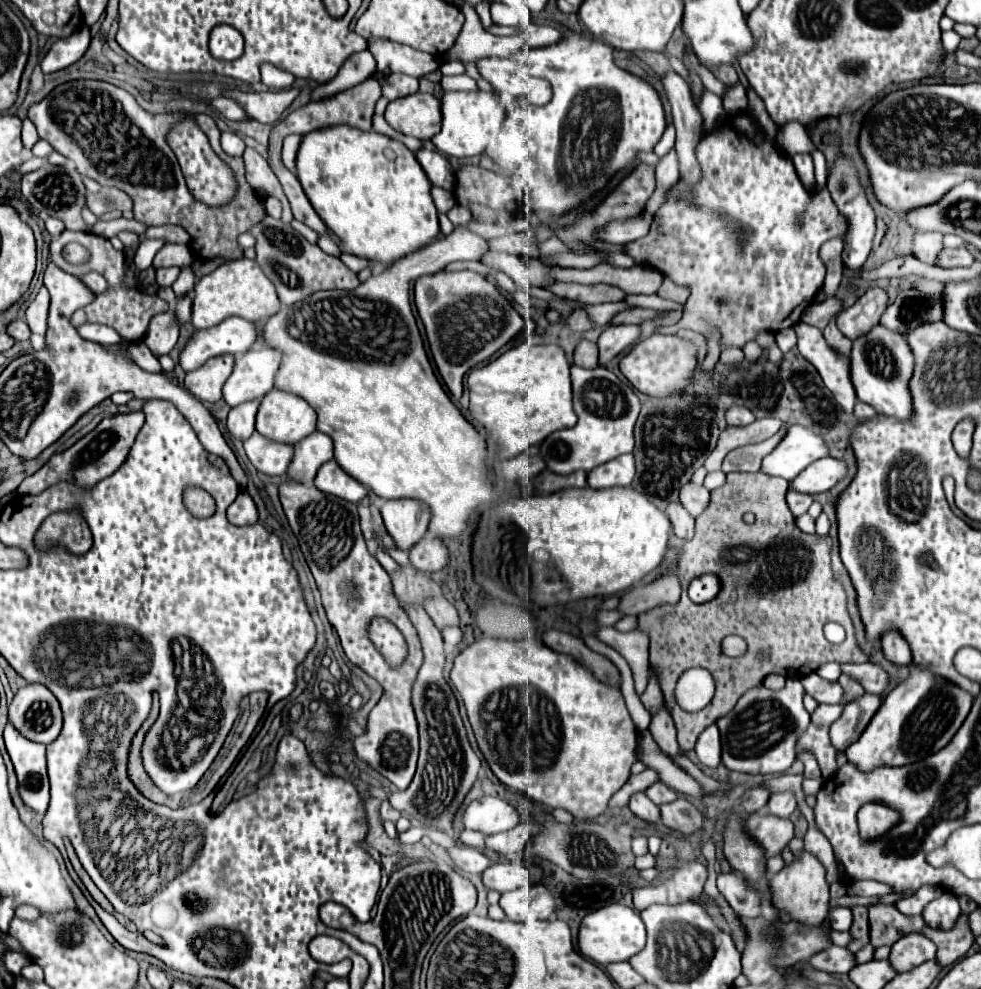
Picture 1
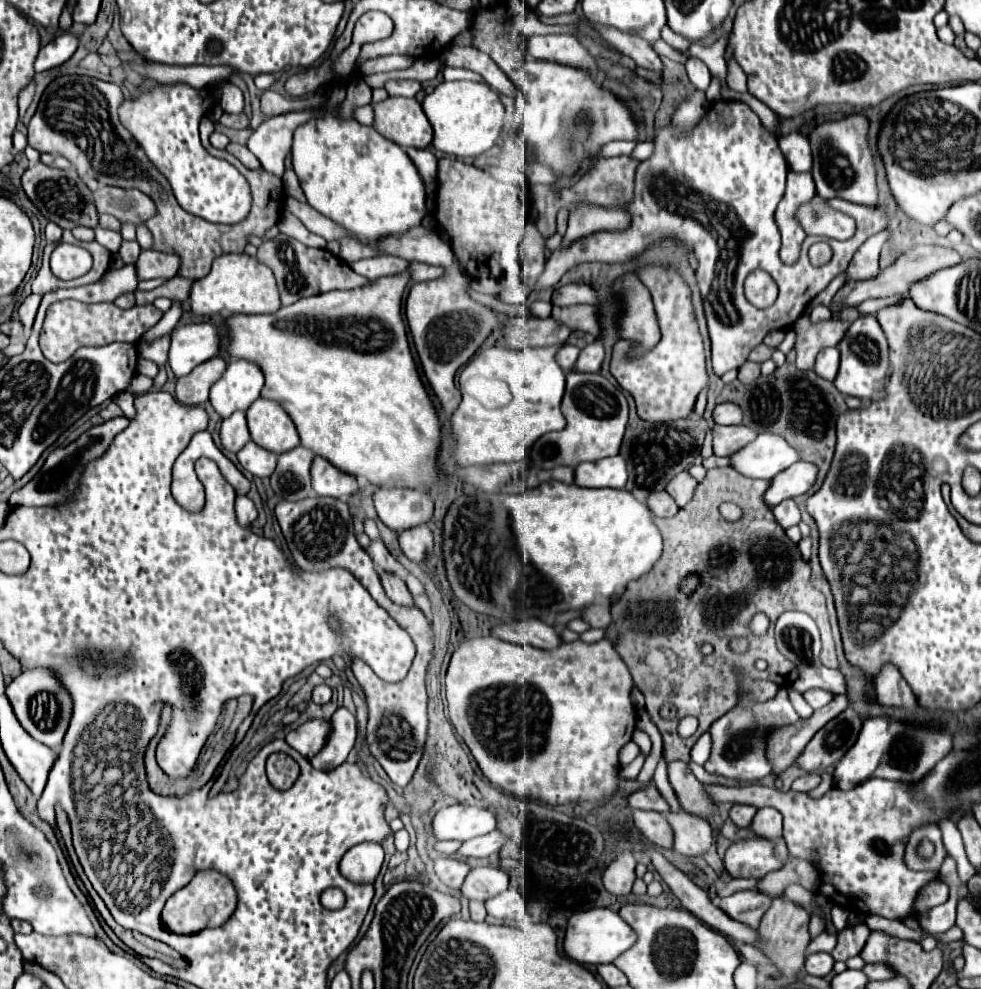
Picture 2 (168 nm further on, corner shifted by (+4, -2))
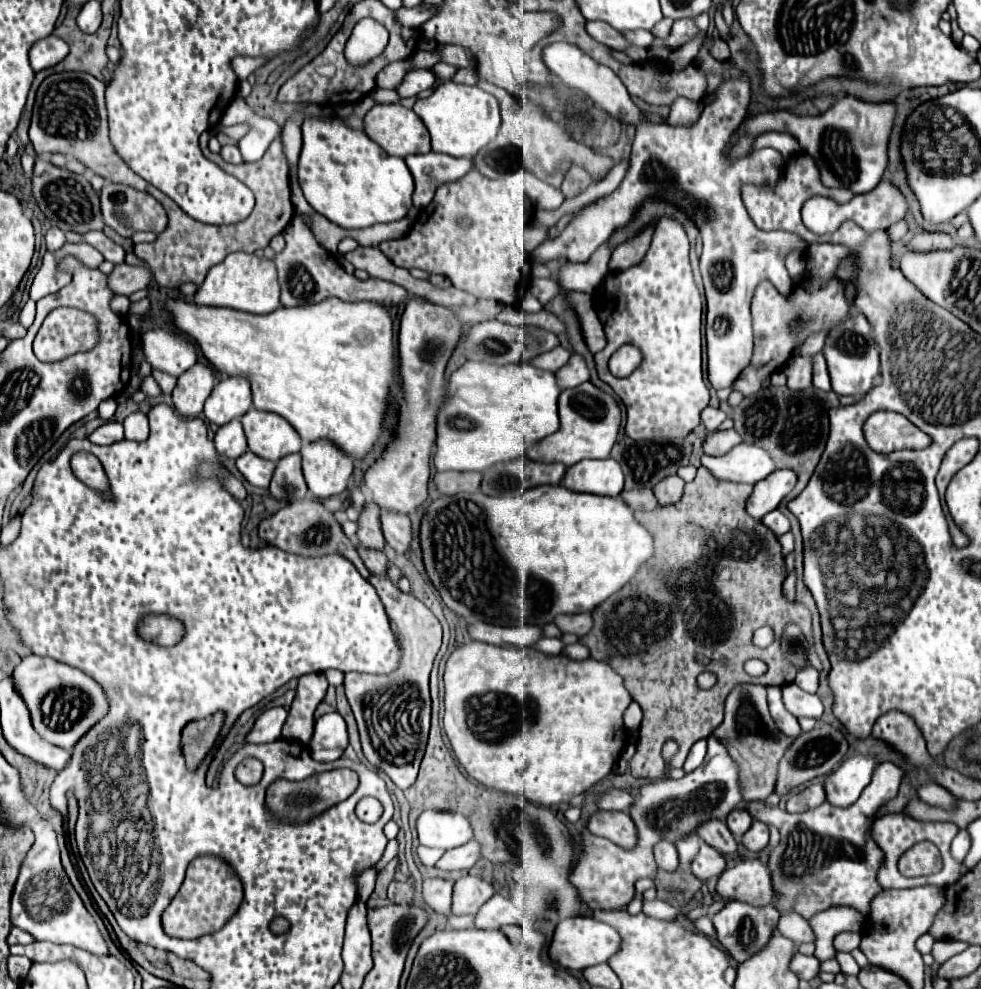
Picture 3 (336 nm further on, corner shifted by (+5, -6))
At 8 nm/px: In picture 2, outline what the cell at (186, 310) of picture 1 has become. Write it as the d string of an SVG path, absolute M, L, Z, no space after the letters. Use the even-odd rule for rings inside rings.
M165 335L165 337L161 337L161 339L153 341L153 343L141 343L139 345L141 357L151 359L159 367L167 365L167 351L169 351L169 335Z

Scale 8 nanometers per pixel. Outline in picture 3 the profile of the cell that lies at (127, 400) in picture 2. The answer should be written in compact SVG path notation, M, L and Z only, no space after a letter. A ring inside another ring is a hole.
M142 411L130 413L124 419L124 429L126 429L126 437L134 439L134 441L144 441L148 437L148 417Z

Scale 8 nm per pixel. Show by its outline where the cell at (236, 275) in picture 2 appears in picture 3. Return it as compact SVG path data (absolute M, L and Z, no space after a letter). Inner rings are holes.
M230 253L222 263L214 265L204 283L198 287L196 305L206 305L206 307L230 307L236 311L246 311L246 313L272 313L274 309L280 307L280 287L274 271L274 263L270 259L260 259L256 255L248 253Z

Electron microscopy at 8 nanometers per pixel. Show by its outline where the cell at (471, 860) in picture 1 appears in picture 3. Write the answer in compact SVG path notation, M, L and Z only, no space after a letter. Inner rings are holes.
M440 877L424 879L424 899L438 913L450 915L452 889L454 889L452 879L440 879Z

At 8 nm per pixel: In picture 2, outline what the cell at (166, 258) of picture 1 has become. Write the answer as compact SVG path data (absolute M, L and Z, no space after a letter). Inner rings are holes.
M141 251L137 263L137 277L139 281L145 279L171 279L177 275L179 271L179 257L177 255L169 255L169 253L159 253L159 251Z

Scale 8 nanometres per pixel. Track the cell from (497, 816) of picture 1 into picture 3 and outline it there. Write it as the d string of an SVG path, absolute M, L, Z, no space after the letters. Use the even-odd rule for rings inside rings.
M424 811L416 821L416 829L420 845L438 849L454 849L474 837L470 821L464 815L450 811Z

